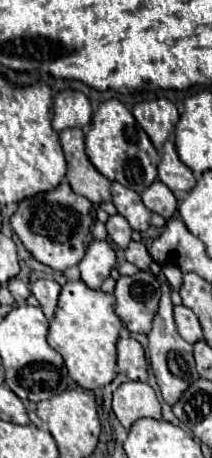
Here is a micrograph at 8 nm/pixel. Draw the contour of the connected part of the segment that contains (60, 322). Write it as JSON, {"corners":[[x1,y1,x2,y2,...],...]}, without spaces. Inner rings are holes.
{"corners":[[69,280,61,288,55,318,49,324,47,342,51,348,55,348,63,356,69,376,81,388,95,390,95,388,111,384,111,380,117,376,115,344,119,340,121,326,123,326,123,320,115,314,113,294,91,290,83,280]]}

